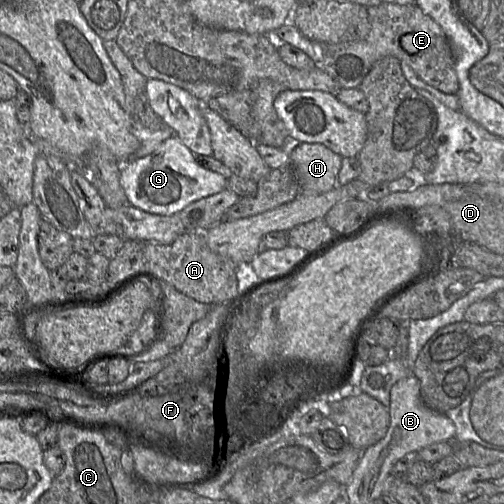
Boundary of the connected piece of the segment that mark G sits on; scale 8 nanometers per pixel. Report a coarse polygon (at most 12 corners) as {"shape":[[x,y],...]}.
{"shape":[[176,136],[122,164],[130,205],[171,216],[227,188]]}

